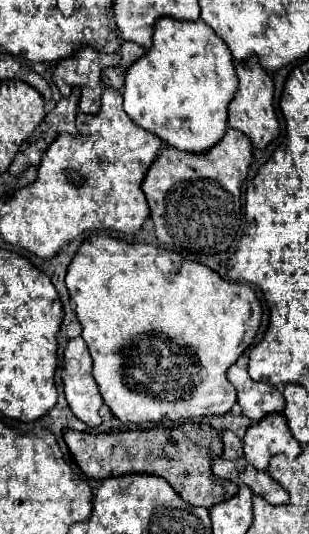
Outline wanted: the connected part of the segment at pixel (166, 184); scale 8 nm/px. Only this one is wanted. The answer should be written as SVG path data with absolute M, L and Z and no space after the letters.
M228 129L224 139L202 155L164 147L158 159L148 169L146 179L142 183L142 191L150 205L150 219L154 221L154 229L156 229L156 237L160 245L170 251L180 253L186 259L194 259L198 263L202 261L204 265L214 269L218 275L226 277L226 261L238 249L238 241L246 229L242 183L248 177L250 161L252 161L250 139L244 133L238 133L236 129Z

